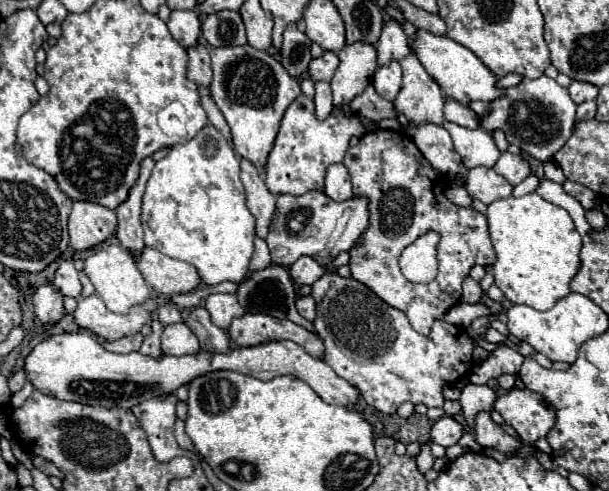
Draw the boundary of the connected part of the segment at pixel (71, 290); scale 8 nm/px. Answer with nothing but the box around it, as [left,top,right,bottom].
[53,262,81,298]

